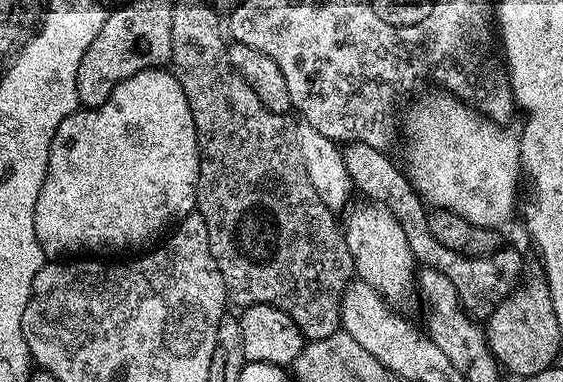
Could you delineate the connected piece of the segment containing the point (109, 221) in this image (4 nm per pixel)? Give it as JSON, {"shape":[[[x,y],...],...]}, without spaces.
{"shape":[[[158,67],[156,69],[144,69],[135,75],[131,75],[131,79],[123,79],[123,83],[119,83],[119,87],[115,87],[115,91],[109,96],[109,99],[103,102],[98,109],[78,108],[76,113],[73,113],[67,119],[63,119],[63,123],[59,123],[59,127],[55,131],[55,139],[51,143],[51,155],[47,163],[47,175],[43,187],[39,191],[39,199],[35,203],[35,235],[37,242],[41,245],[41,250],[44,251],[46,258],[61,259],[66,255],[105,255],[101,253],[117,253],[120,249],[137,249],[133,251],[145,251],[150,247],[158,244],[159,238],[166,231],[172,230],[188,213],[194,212],[197,208],[197,180],[199,179],[199,163],[201,162],[201,152],[197,146],[197,132],[195,131],[195,119],[191,119],[191,107],[187,103],[187,95],[183,95],[183,87],[178,83],[176,77],[168,68]]]}

